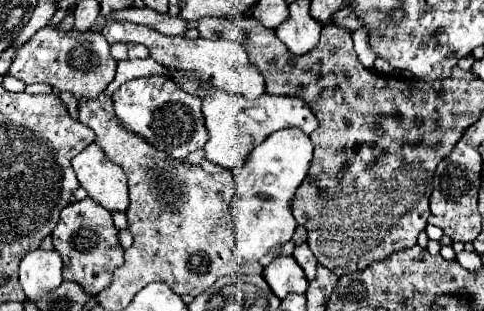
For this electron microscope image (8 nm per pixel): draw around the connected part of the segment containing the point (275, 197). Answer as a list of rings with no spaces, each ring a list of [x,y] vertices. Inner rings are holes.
[[[283,128],[273,132],[263,144],[255,146],[245,166],[235,170],[235,196],[231,214],[235,222],[235,254],[245,260],[261,260],[271,246],[291,240],[297,222],[291,214],[289,202],[295,190],[307,176],[313,158],[313,144],[299,128]]]

